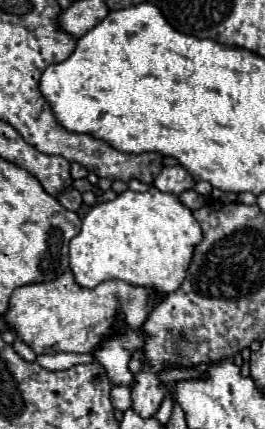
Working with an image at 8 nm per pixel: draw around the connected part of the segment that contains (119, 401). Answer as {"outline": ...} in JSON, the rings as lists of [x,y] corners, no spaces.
{"outline":[[[116,385],[112,387],[112,405],[120,411],[128,411],[132,407],[132,397],[130,397],[130,389],[122,387],[122,385]]]}

